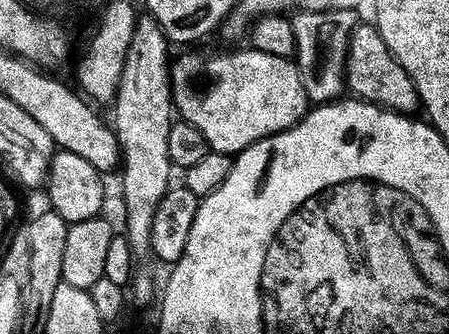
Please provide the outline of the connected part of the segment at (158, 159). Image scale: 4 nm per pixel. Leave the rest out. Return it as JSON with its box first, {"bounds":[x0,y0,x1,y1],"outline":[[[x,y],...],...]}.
{"bounds":[111,16,175,255],"outline":[[[148,16],[138,17],[137,27],[131,36],[131,48],[127,48],[127,60],[123,64],[121,79],[117,85],[117,97],[111,103],[113,118],[111,125],[117,132],[117,143],[121,149],[121,198],[125,201],[125,227],[123,233],[131,244],[134,255],[148,255],[151,251],[152,221],[155,208],[164,194],[171,187],[169,170],[171,163],[167,156],[167,132],[173,127],[175,121],[175,107],[173,105],[173,87],[171,85],[171,43],[159,24]]]}

